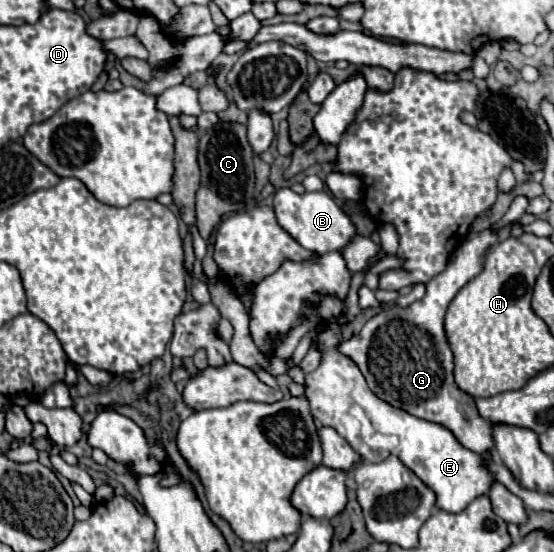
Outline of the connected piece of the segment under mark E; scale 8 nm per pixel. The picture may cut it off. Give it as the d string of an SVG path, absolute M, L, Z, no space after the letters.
M336 321L328 325L330 327L318 335L318 345L324 351L324 361L316 371L306 375L306 395L314 419L320 425L332 425L366 461L376 463L390 454L400 459L402 453L402 463L436 493L436 505L448 513L460 513L476 497L486 495L496 481L488 467L490 455L480 455L466 449L460 445L454 433L440 423L418 419L402 409L388 405L386 401L380 401L368 389L358 365L342 353L336 353L336 345L342 341L342 327Z

